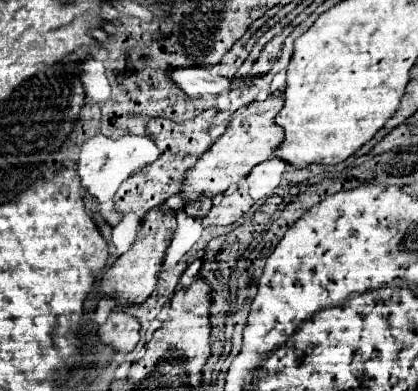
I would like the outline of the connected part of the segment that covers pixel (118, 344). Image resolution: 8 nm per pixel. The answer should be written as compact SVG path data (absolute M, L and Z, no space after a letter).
M125 311L109 313L107 321L97 329L101 343L119 353L129 353L139 341L139 323Z

